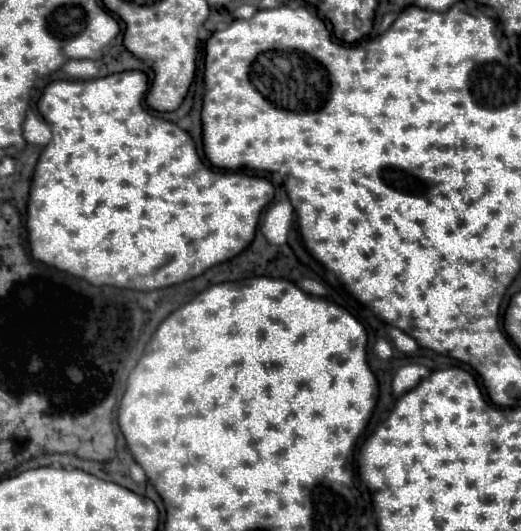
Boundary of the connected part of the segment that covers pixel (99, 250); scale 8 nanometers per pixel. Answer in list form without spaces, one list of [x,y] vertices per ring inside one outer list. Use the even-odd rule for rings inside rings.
[[[132,70],[132,72],[120,72],[120,74],[110,74],[110,76],[92,78],[92,80],[56,80],[44,88],[38,100],[38,112],[42,114],[46,124],[52,128],[52,140],[42,150],[30,182],[30,198],[26,208],[30,252],[38,262],[44,262],[52,268],[68,272],[76,278],[82,278],[92,286],[114,286],[114,288],[130,288],[130,290],[146,292],[146,290],[166,288],[166,286],[190,280],[202,274],[204,270],[238,256],[252,242],[262,208],[274,198],[274,186],[264,178],[246,176],[238,172],[218,172],[202,164],[196,154],[192,138],[184,130],[180,130],[174,122],[156,118],[146,112],[144,108],[146,90],[148,90],[146,74]]]

